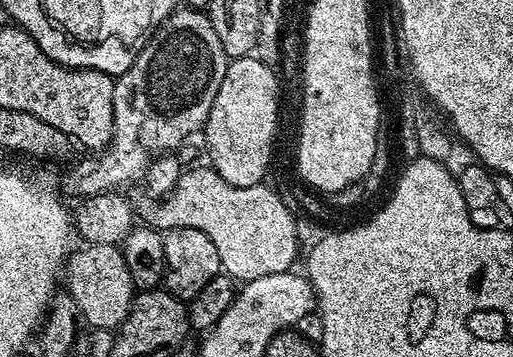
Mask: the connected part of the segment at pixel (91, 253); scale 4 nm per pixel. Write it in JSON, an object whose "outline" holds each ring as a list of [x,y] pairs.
{"outline":[[[85,244],[66,261],[66,291],[78,303],[79,316],[96,329],[115,331],[128,317],[134,300],[132,276],[126,267],[123,252],[115,245]]]}

